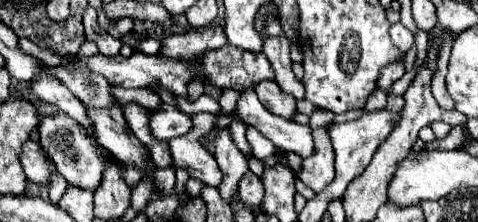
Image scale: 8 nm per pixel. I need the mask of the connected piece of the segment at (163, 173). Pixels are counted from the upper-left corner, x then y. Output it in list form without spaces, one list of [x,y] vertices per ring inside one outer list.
[[[159,169],[155,171],[155,185],[161,193],[171,195],[173,193],[173,185],[175,185],[175,171],[173,169]]]

